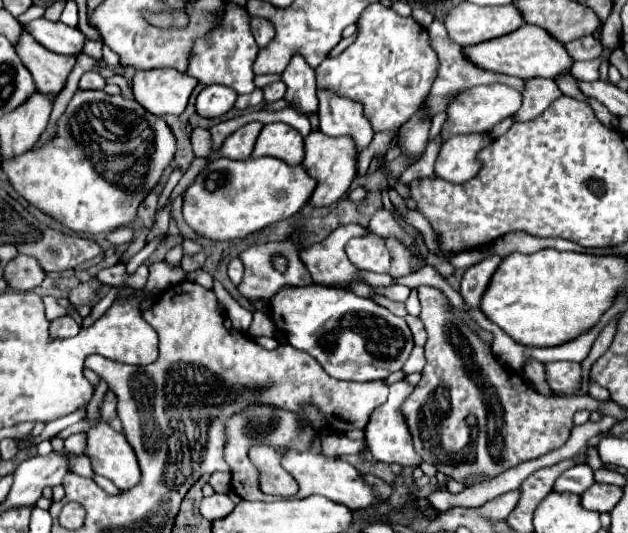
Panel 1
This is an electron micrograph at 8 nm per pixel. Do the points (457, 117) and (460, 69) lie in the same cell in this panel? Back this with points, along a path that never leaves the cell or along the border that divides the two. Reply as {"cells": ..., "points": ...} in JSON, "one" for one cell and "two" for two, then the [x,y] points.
{"cells":"two","points":[[452,98],[454,95],[460,94],[462,91],[468,90],[473,86],[496,83],[507,85],[509,88],[523,94]]}

